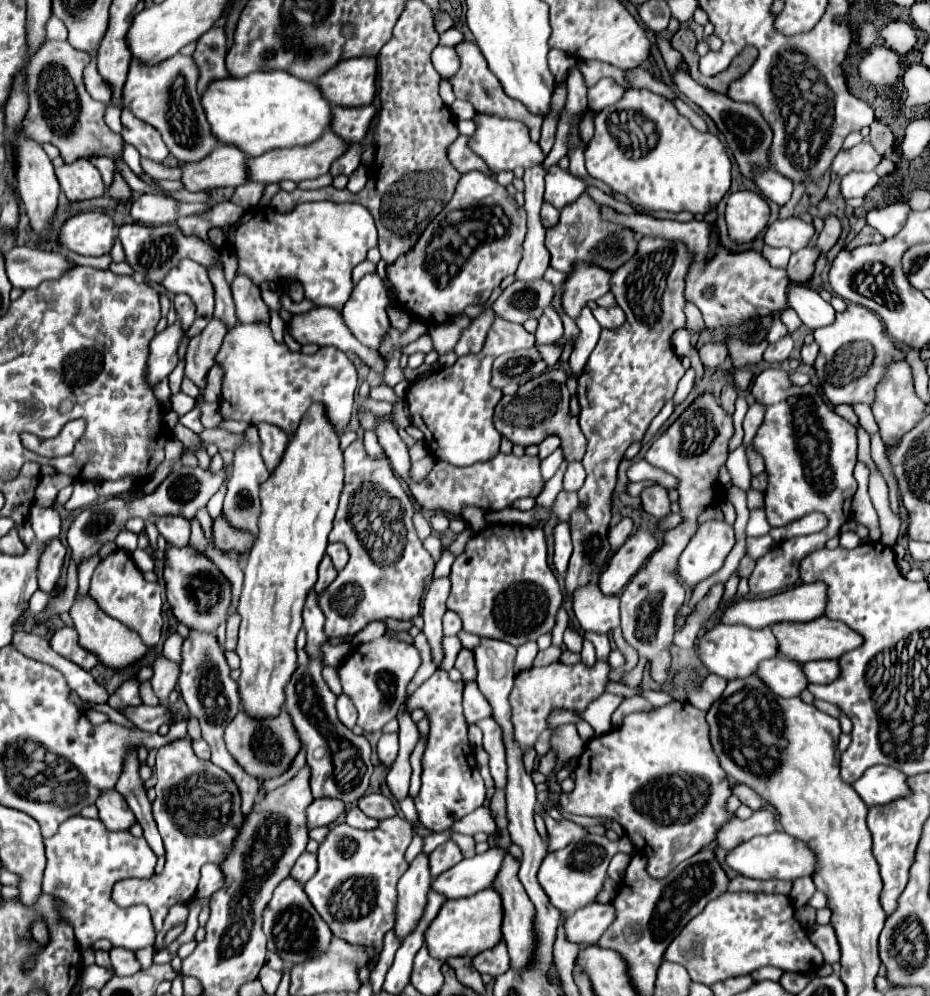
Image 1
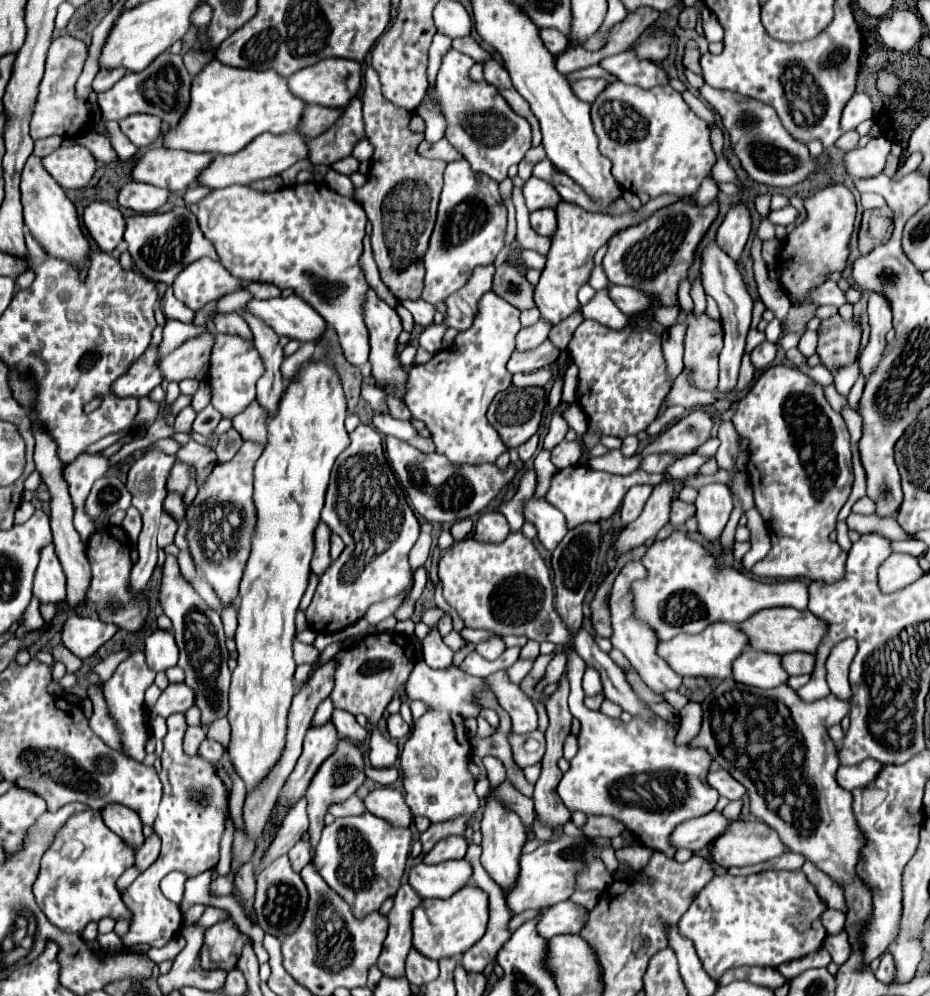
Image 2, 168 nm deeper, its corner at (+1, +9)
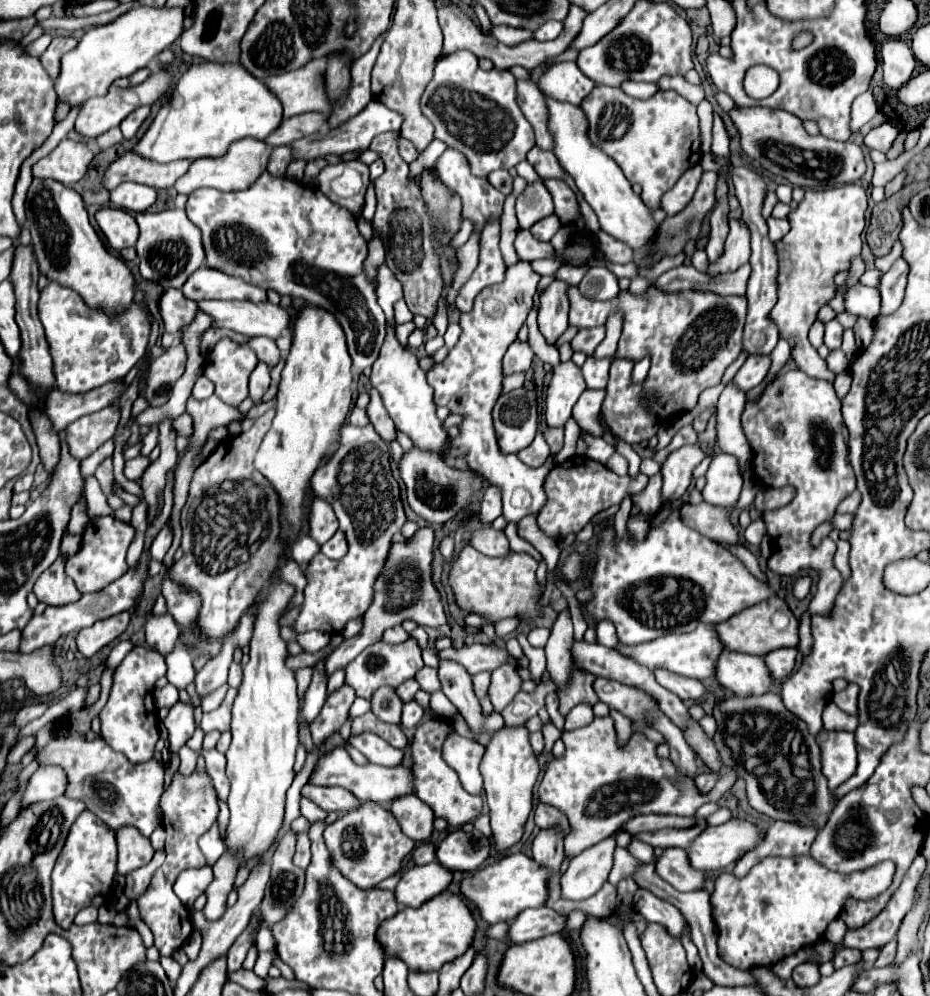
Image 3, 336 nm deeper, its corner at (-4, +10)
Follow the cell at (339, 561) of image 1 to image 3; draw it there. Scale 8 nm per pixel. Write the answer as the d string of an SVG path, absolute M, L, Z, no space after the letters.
M338 530L322 548L320 552L332 560L340 560L346 552L348 552L348 546L346 546L346 538L344 538L344 532Z

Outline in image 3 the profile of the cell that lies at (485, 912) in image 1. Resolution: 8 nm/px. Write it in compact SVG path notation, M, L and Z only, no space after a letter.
M442 892L420 908L404 908L394 918L382 922L378 928L378 940L386 948L386 954L398 954L410 970L440 970L442 964L462 956L474 942L476 920L462 896Z

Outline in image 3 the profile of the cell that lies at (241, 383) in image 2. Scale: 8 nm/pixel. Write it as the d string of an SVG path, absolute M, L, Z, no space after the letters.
M222 338L208 354L204 376L216 386L216 396L230 404L240 406L248 398L248 378L258 364L254 350L248 344L238 344L230 338Z

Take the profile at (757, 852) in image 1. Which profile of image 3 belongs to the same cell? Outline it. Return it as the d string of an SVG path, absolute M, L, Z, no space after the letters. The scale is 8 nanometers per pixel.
M732 818L722 826L708 826L688 848L696 870L720 870L734 864L764 838L764 830L748 820Z

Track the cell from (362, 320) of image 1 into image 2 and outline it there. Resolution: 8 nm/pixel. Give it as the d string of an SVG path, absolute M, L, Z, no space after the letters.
M369 289L369 295L365 299L365 319L367 319L367 327L369 327L369 341L371 341L369 363L371 363L371 375L375 379L375 387L385 391L385 395L405 397L407 373L403 371L399 357L397 357L397 347L399 347L397 337L403 331L403 327L401 327L401 319L397 315L397 311L391 309L385 301L381 301L373 289Z

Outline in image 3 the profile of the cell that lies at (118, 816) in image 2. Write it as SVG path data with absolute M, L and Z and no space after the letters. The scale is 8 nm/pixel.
M122 826L122 830L116 832L118 840L118 874L128 874L144 864L150 862L154 856L154 848L148 838L142 838L134 826Z

